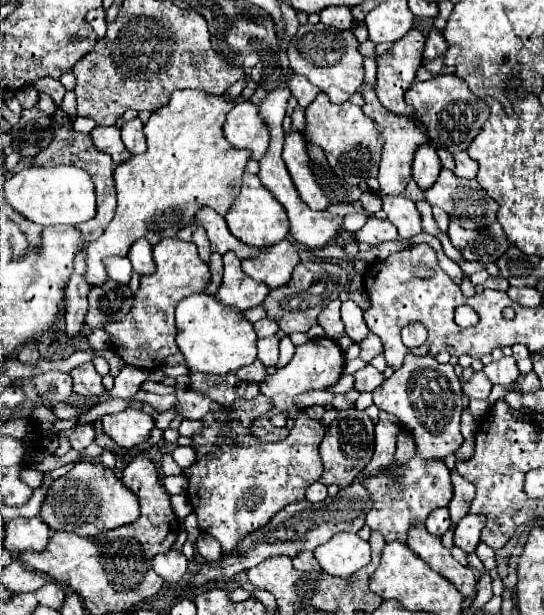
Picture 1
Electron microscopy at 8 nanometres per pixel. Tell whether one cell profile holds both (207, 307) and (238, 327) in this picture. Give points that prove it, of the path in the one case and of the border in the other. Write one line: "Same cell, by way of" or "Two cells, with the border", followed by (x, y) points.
Same cell, by way of (221, 322)

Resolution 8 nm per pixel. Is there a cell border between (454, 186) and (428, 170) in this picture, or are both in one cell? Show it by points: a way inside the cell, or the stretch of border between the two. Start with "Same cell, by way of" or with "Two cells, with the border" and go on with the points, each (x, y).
Two cells, with the border (425, 192), (428, 189), (431, 189), (432, 185), (436, 183), (440, 171), (443, 168)

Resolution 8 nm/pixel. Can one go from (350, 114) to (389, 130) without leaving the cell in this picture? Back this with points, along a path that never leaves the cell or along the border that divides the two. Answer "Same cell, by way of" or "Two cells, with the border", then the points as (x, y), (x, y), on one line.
Two cells, with the border (362, 108), (362, 111), (366, 115), (368, 115), (368, 117), (374, 119), (374, 121), (379, 125), (379, 140), (382, 144), (382, 150), (377, 178)

